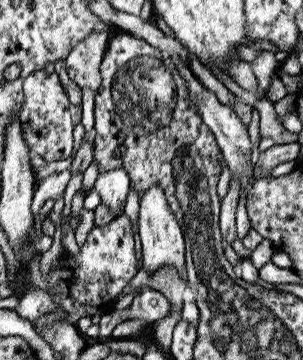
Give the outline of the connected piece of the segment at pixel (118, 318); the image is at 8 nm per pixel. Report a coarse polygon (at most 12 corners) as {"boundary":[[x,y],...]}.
{"boundary":[[148,286],[138,288],[128,310],[100,318],[98,340],[132,318],[148,322],[170,316],[170,300]]}

